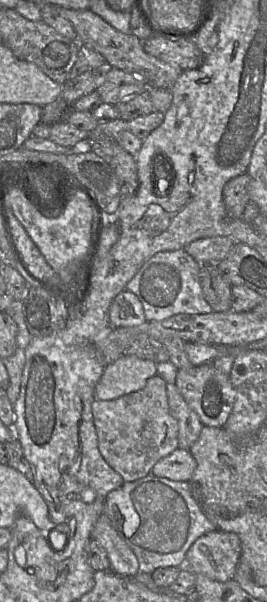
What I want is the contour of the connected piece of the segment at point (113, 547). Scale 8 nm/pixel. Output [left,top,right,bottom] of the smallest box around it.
[92,514,139,577]

